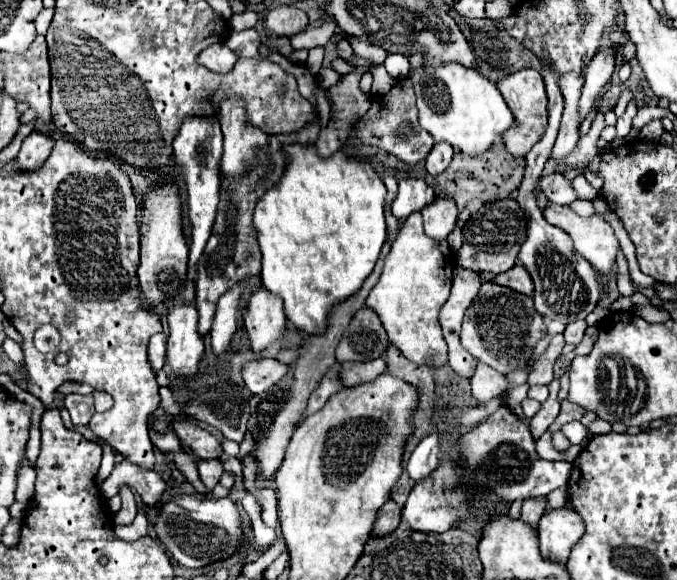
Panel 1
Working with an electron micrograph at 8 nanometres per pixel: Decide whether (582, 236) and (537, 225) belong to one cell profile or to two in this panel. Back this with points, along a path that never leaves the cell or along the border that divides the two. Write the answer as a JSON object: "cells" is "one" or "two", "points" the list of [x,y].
{"cells":"two","points":[[542,212],[549,224],[554,224],[557,228],[565,230],[571,236],[575,250],[582,254],[584,259],[589,261],[589,264],[597,273]]}

